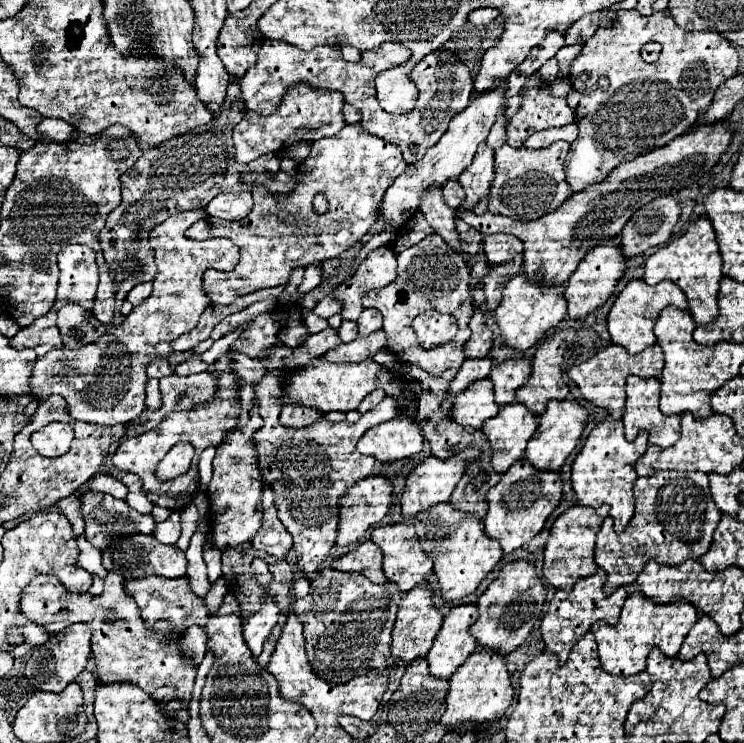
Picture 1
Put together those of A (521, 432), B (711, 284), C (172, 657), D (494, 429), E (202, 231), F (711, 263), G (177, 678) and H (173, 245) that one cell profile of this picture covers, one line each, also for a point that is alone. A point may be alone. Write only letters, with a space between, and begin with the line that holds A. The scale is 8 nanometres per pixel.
A D
B F
C G
E
H

